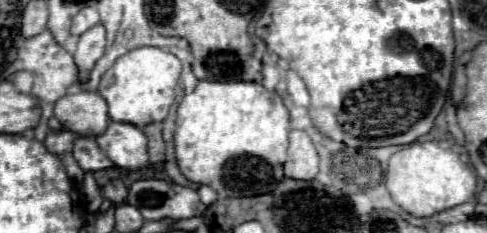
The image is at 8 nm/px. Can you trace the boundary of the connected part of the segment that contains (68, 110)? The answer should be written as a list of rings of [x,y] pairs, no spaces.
[[[74,91],[56,101],[54,117],[80,137],[98,137],[108,127],[108,105],[92,91]]]

